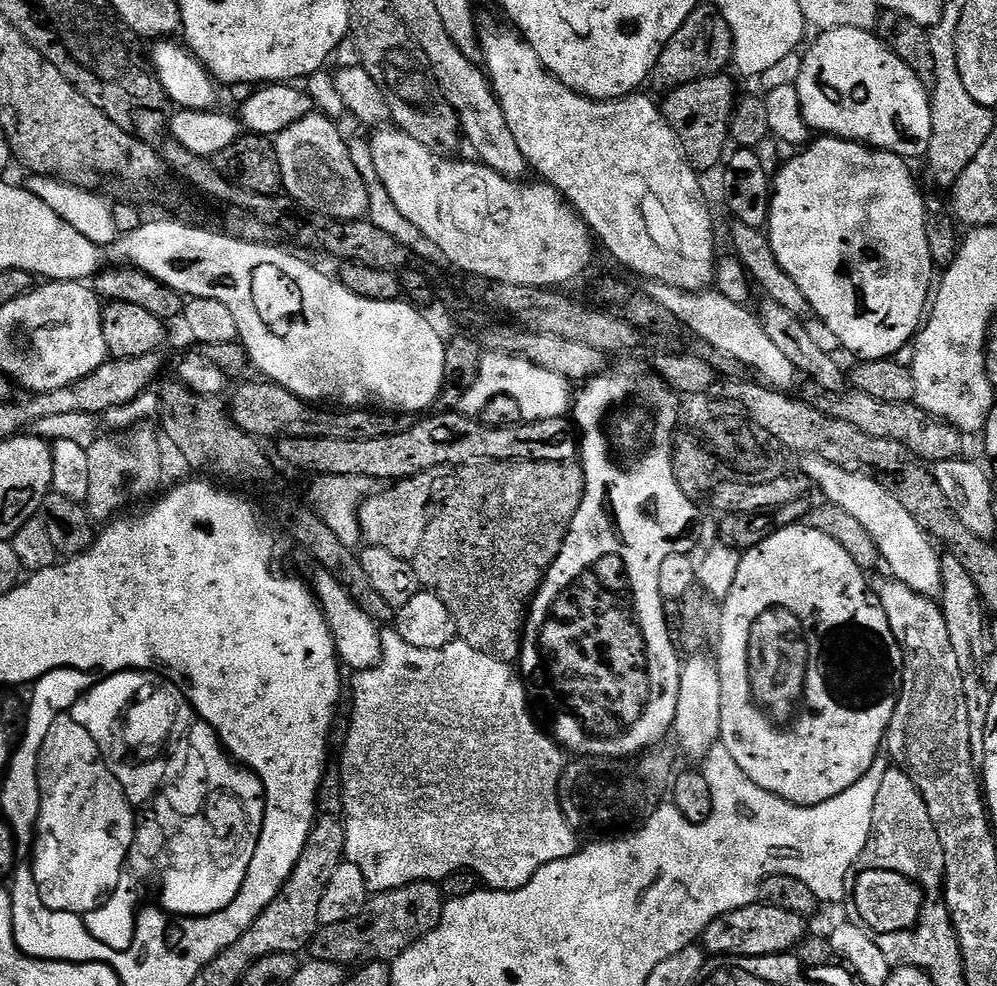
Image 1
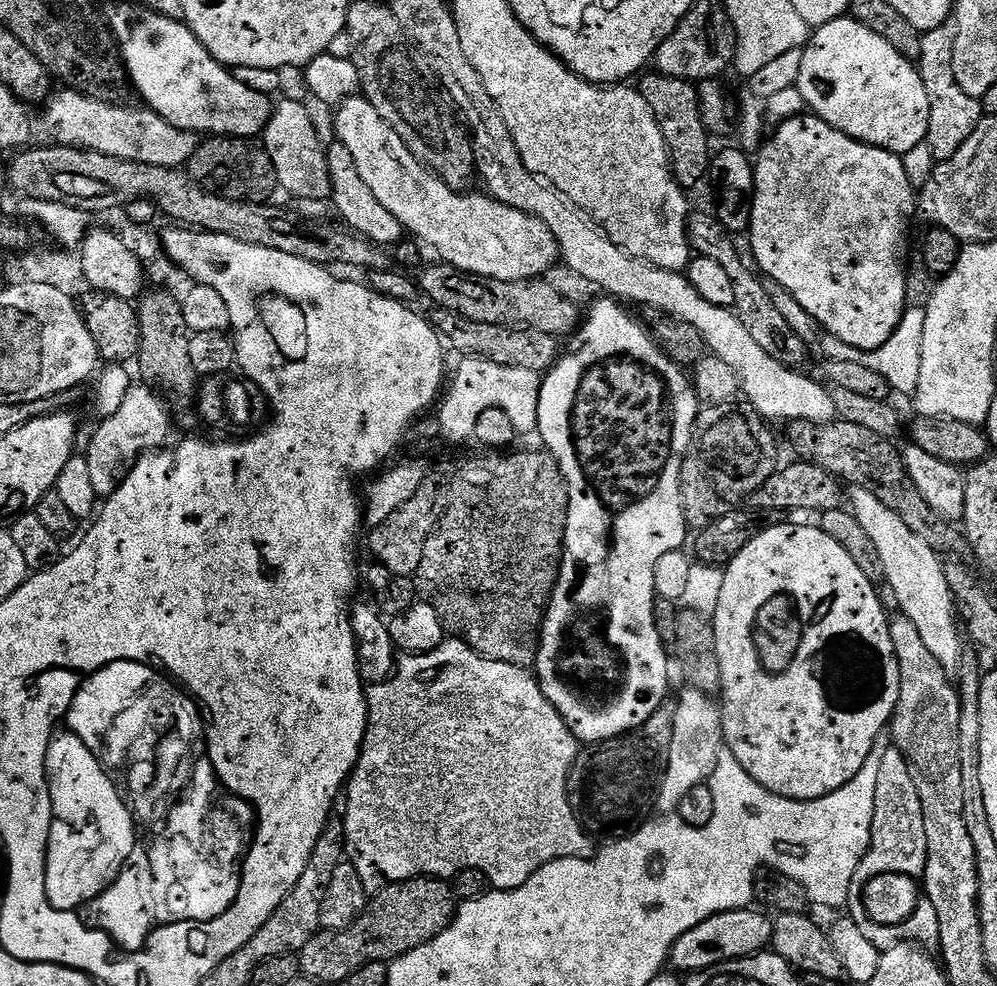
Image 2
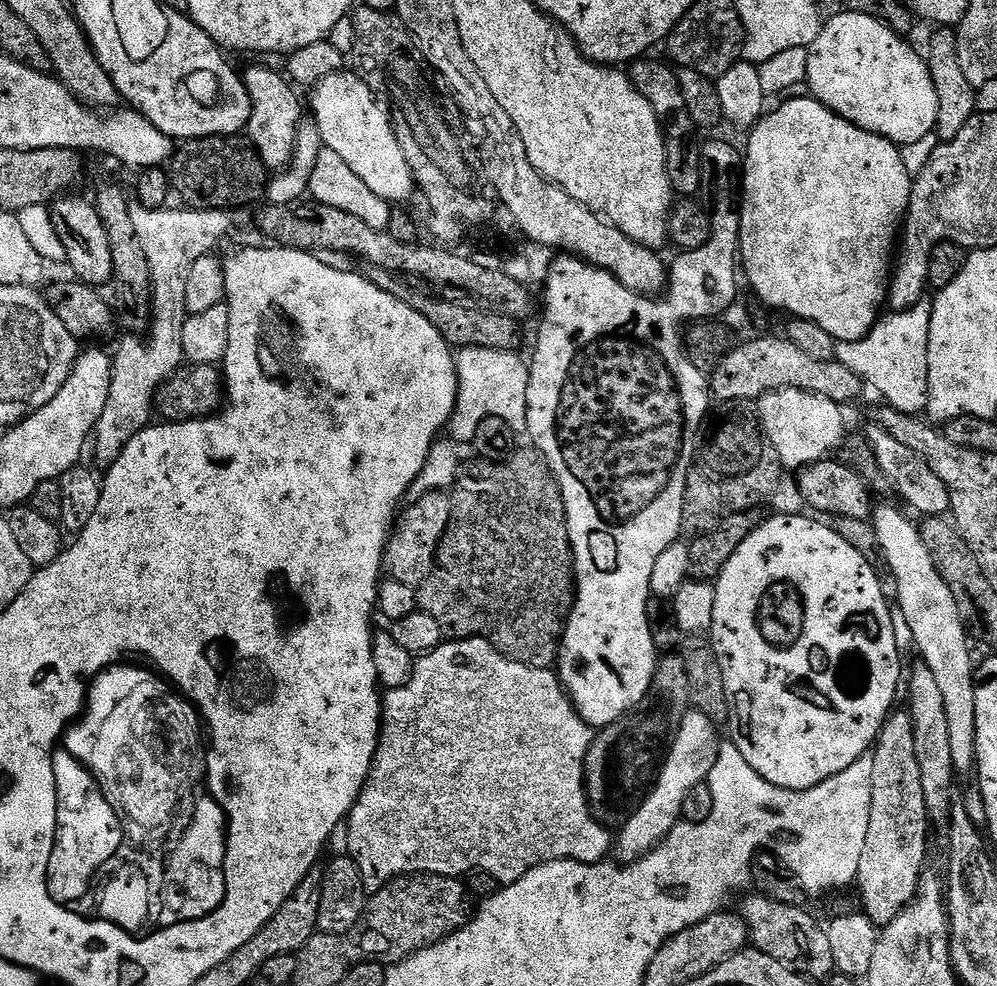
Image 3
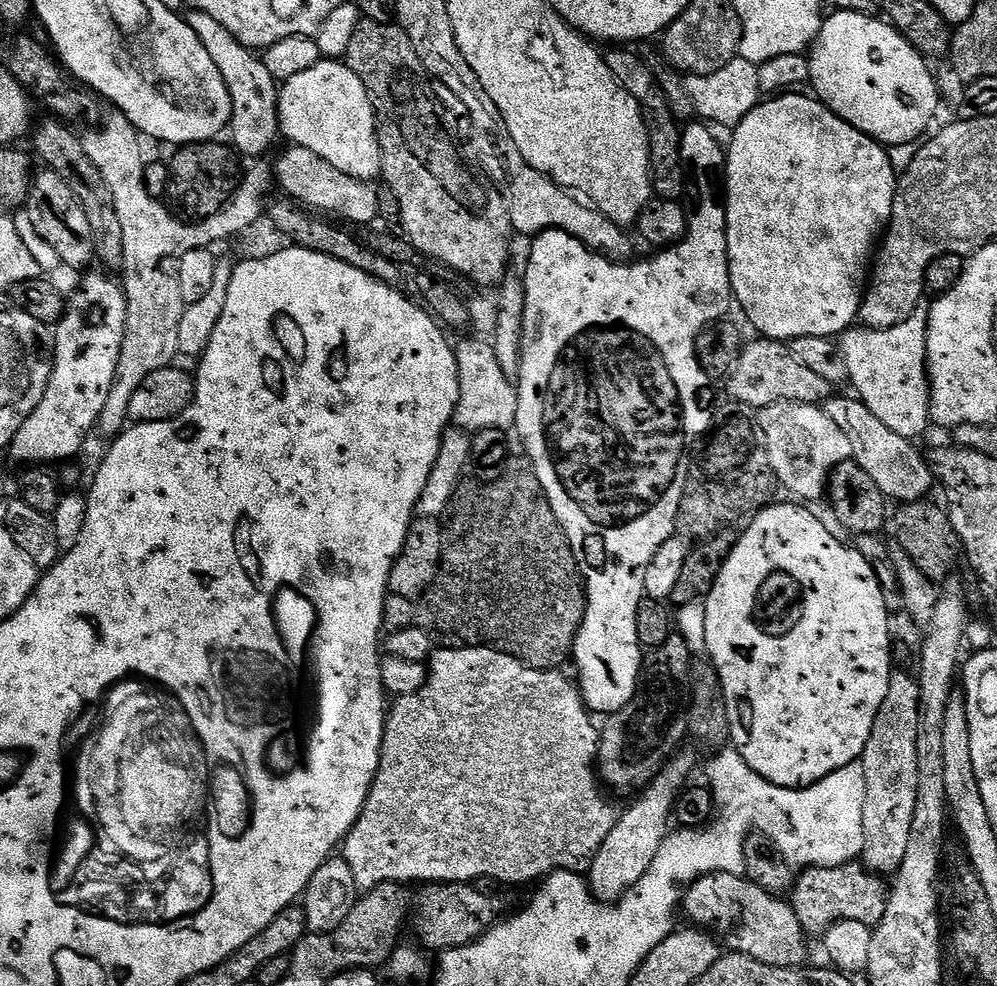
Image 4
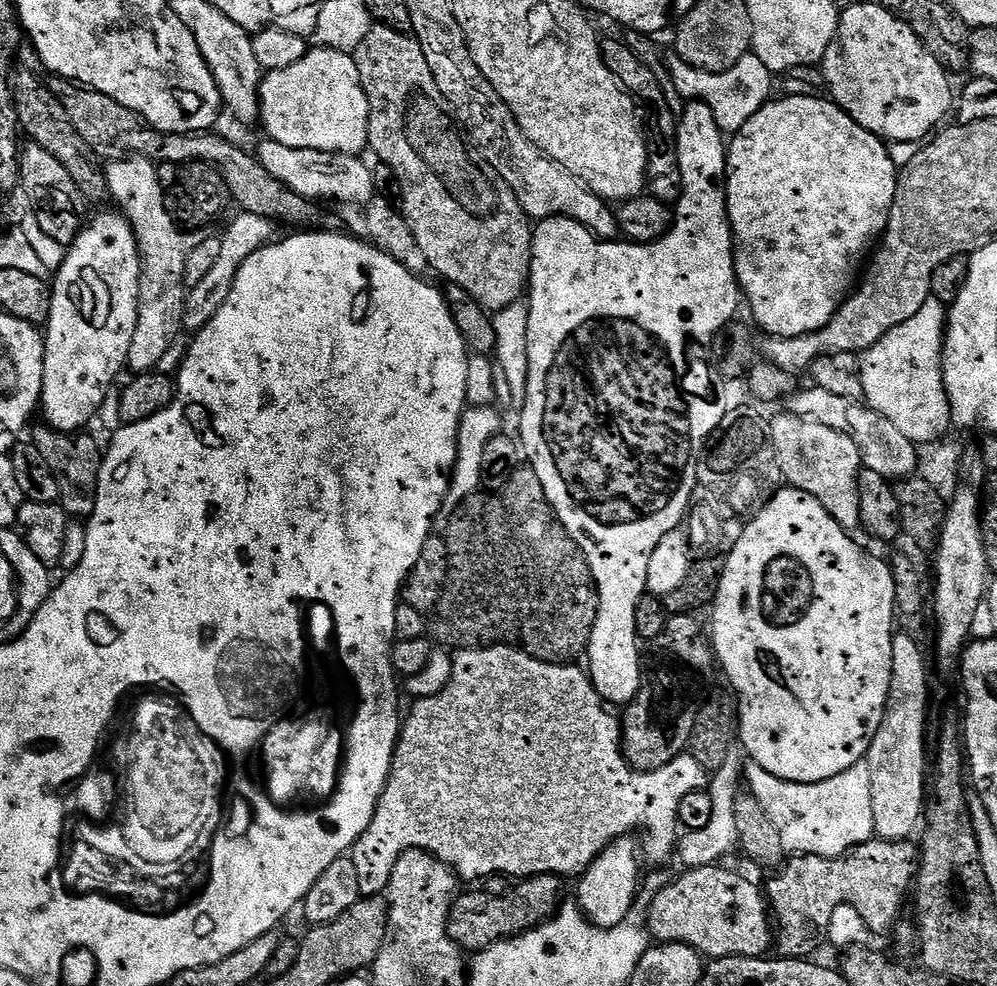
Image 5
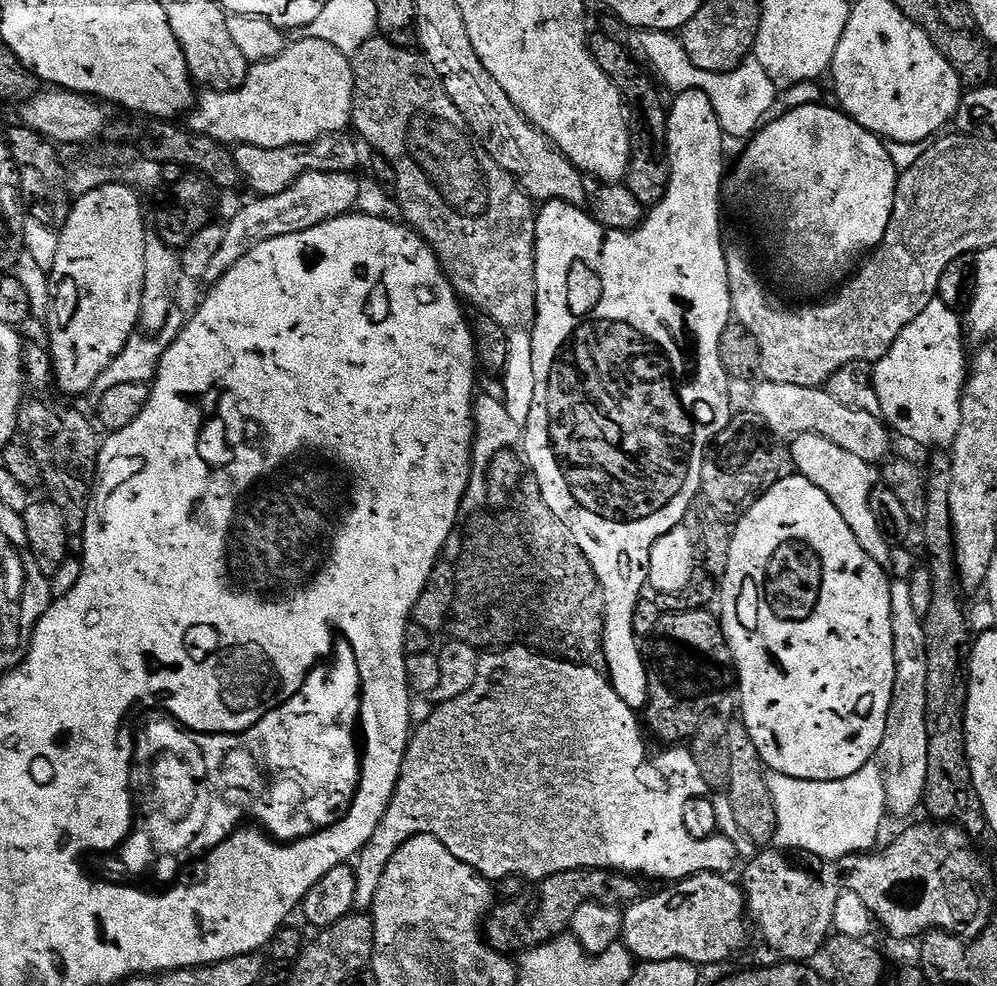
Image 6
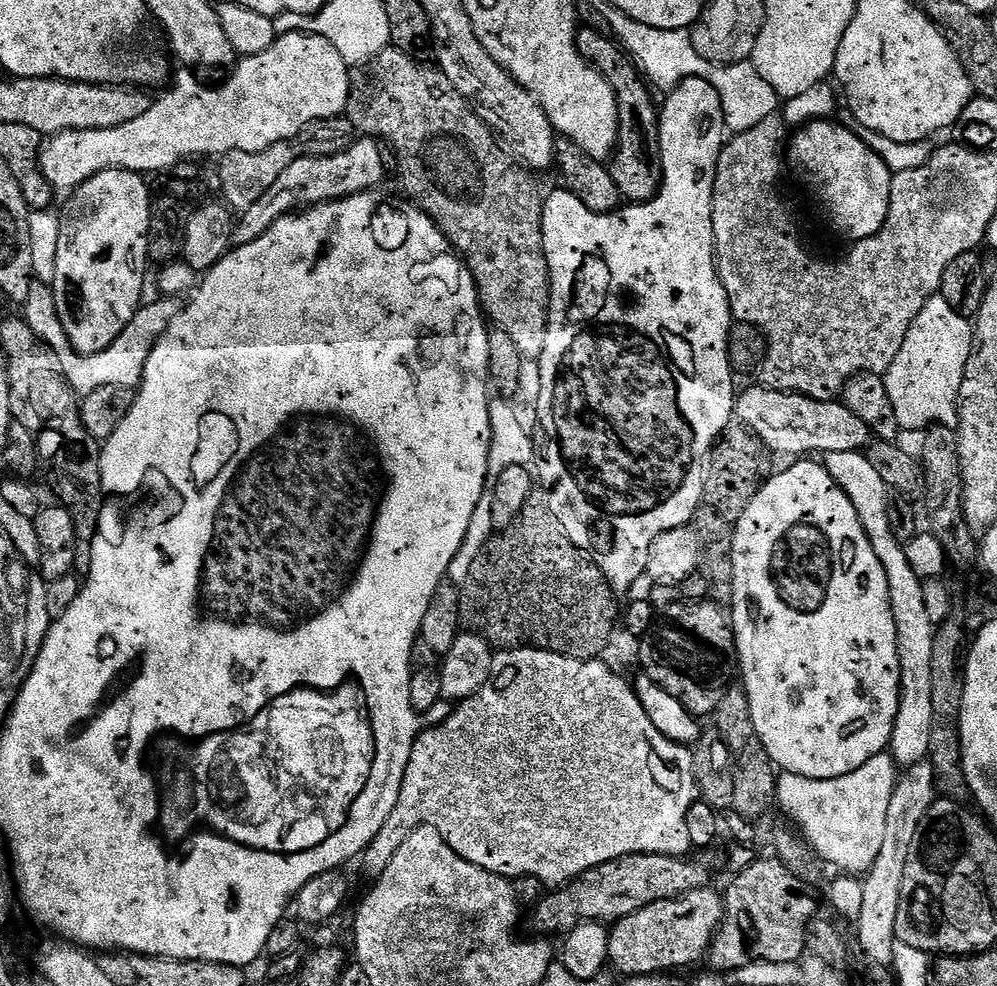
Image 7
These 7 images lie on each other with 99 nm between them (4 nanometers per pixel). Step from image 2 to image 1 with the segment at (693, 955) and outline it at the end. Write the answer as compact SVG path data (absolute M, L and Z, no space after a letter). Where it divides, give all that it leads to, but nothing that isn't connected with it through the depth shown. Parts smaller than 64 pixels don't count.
M757 902L714 918L714 922L706 926L702 937L702 948L705 953L713 957L788 954L801 943L802 938L809 935L808 924L809 921L805 917L794 914L790 910Z

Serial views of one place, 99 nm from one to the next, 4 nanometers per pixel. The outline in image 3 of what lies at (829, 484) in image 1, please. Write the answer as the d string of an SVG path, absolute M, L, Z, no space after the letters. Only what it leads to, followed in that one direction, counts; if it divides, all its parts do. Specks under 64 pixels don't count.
M884 504L875 509L870 523L876 528L878 539L885 552L887 569L892 571L898 580L898 598L895 603L900 607L900 612L904 615L904 620L908 623L908 632L912 635L912 640L916 643L916 648L920 651L919 659L934 674L934 679L938 681L938 690L942 690L942 702L946 705L946 722L950 726L950 754L956 767L957 773L964 774L977 767L976 762L976 668L974 660L972 664L972 652L968 649L970 637L967 628L964 627L962 618L958 614L958 602L954 602L954 594L950 594L950 586L942 582L942 574L932 561L930 550L920 537L920 529L914 523L911 524L902 513L890 505Z

